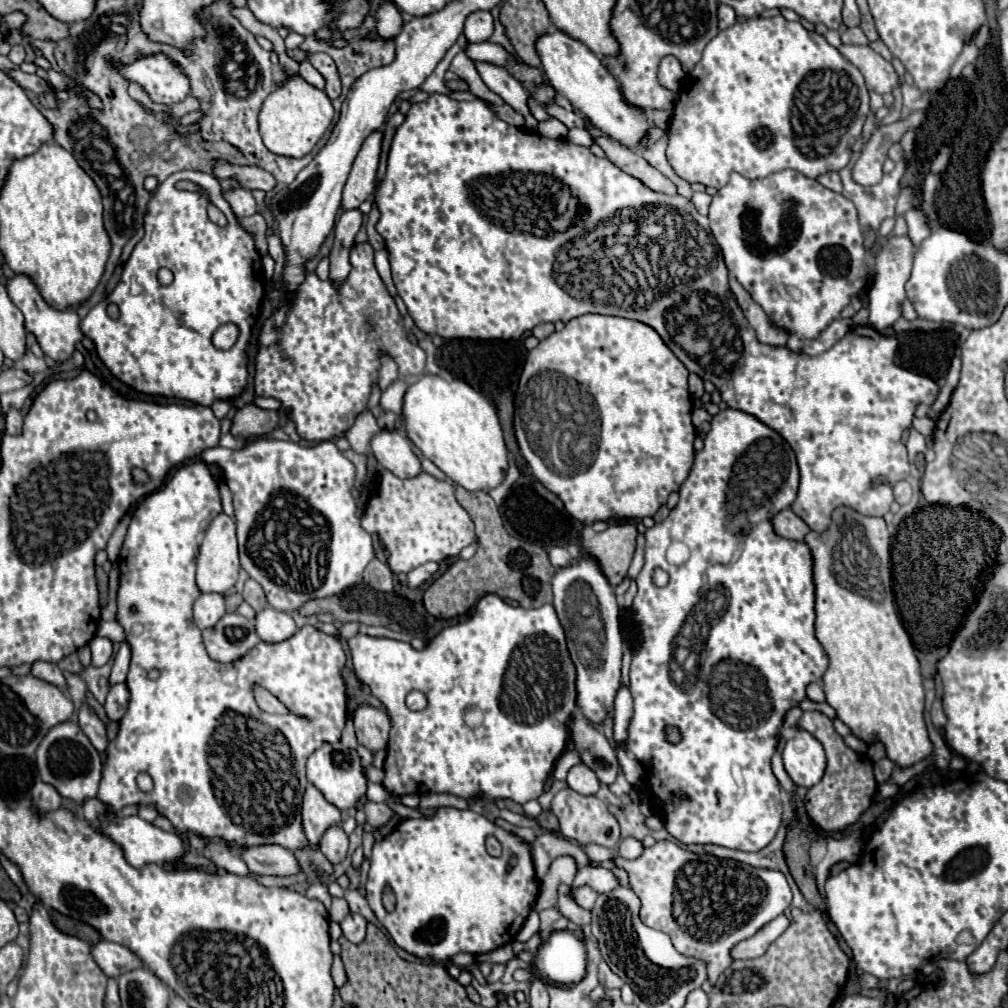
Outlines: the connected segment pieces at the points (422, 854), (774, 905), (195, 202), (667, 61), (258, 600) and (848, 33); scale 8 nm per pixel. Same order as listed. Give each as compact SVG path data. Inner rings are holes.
M442 807L432 819L404 819L388 837L374 843L370 857L370 871L366 883L366 899L378 921L386 927L394 943L420 957L444 963L456 953L482 955L508 945L518 935L522 923L530 915L540 891L540 881L532 863L532 845L522 837L504 831L502 827L488 821L470 809L460 811L452 807ZM494 835L502 843L502 855L492 857L484 847L484 839ZM510 855L518 857L518 863L508 869ZM384 885L390 885L396 895L396 909L388 913L382 905Z
M658 841L634 861L620 855L614 855L612 861L628 873L630 887L642 901L640 919L644 925L668 933L678 953L704 961L712 985L732 965L732 947L756 935L792 903L792 891L782 871L696 855L672 841Z
M178 171L170 175L150 199L144 217L144 237L136 243L130 259L124 265L122 279L116 289L100 301L80 323L80 329L86 337L90 337L96 345L98 357L110 369L114 377L122 383L134 387L144 395L162 395L168 399L184 399L194 401L198 405L212 405L216 399L232 399L240 395L248 383L248 355L246 347L252 337L252 329L256 325L260 313L260 301L264 297L264 269L262 257L254 247L252 235L248 235L236 221L228 201L222 197L218 179L210 173L198 171ZM190 181L200 185L200 191L180 189L178 183ZM208 205L216 205L228 219L226 227L220 227L210 221ZM160 267L166 267L174 273L174 281L168 287L162 287L156 279ZM132 275L138 285L144 289L140 295L130 295ZM114 303L120 309L118 319L110 319L106 309ZM234 323L240 329L240 337L236 345L228 351L220 351L212 345L214 331L224 325Z
M672 55L664 57L660 61L660 67L658 67L658 81L660 81L660 85L670 89L670 91L678 91L682 79L684 79L684 71L680 67L680 61L676 57L672 57Z
M248 579L248 581L246 581L244 591L242 591L242 597L244 597L244 601L246 601L254 611L260 611L260 609L264 609L264 607L268 605L266 593L264 593L262 585L260 585L258 581L254 581L254 579Z
M848 27L842 33L842 43L868 43L868 39L864 37L860 27Z

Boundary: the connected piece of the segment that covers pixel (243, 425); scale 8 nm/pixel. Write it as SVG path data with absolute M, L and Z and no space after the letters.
M244 405L234 415L232 435L250 439L270 433L276 425L278 425L278 411L266 411L256 405Z

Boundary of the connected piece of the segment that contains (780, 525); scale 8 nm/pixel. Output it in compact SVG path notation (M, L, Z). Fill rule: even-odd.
M784 509L774 517L774 531L794 541L804 541L806 535L810 533L808 525L792 509Z

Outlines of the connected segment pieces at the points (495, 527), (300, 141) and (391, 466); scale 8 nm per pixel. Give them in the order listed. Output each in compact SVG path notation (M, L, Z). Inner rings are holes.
M456 485L456 499L470 513L476 525L476 533L480 537L480 545L472 559L456 561L440 579L436 579L426 589L426 611L438 619L454 619L468 613L478 603L478 599L488 593L496 593L502 599L518 601L518 605L524 609L536 609L552 603L550 579L556 569L550 565L546 551L538 545L510 537L502 525L498 507L488 493L472 493Z
M292 75L288 77L286 83L282 83L276 91L272 91L264 99L258 115L260 135L264 145L272 153L284 155L284 157L304 157L324 135L332 117L334 117L334 107L328 95L322 89L310 85L300 75Z
M380 431L372 437L370 449L376 461L398 477L416 477L422 471L406 437L398 431Z

